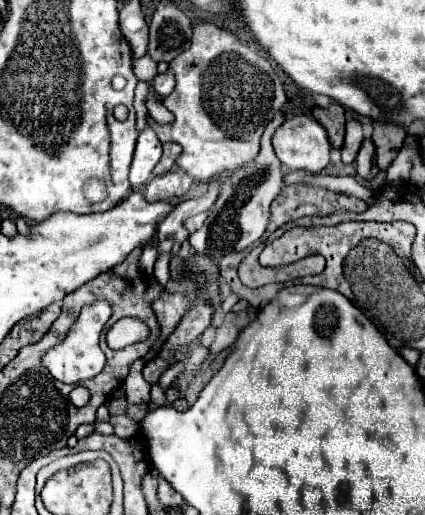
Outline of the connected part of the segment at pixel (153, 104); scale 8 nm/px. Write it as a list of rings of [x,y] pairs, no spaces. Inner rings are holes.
[[[148,95],[146,97],[146,107],[148,107],[148,113],[158,121],[158,123],[168,123],[172,121],[172,115],[166,111],[166,107],[162,105],[162,101],[156,97],[156,95]]]

